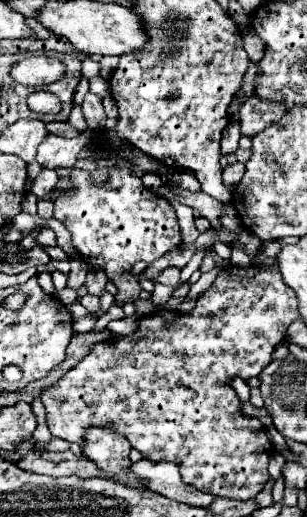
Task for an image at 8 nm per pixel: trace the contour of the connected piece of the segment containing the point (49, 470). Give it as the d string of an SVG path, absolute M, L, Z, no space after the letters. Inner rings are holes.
M71 450L67 452L27 452L27 456L23 456L17 466L21 466L21 470L33 472L33 474L45 474L45 476L79 476L79 478L93 478L93 476L101 476L105 478L105 474L95 466L93 460L89 460L87 456L75 456Z

